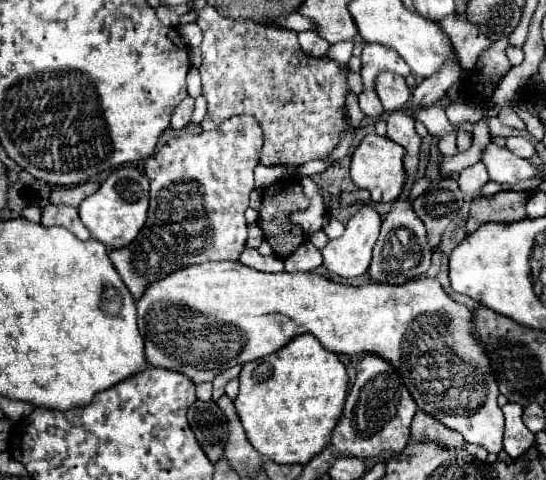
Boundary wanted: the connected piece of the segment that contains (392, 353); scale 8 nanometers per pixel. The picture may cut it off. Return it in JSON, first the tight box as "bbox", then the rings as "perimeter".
{"bbox":[137,261,505,453],"perimeter":[[[211,261],[179,269],[179,273],[171,273],[171,277],[163,281],[155,281],[155,285],[137,301],[137,323],[145,339],[147,363],[175,369],[191,377],[195,385],[213,381],[217,373],[233,365],[245,365],[267,357],[287,345],[293,337],[311,333],[331,353],[371,353],[383,357],[401,375],[423,413],[449,429],[459,431],[467,443],[479,443],[489,453],[499,453],[503,449],[505,417],[497,405],[499,387],[491,373],[491,359],[473,333],[473,321],[473,309],[451,299],[437,279],[415,279],[405,285],[369,281],[353,287],[335,283],[315,271],[261,273],[239,261]]]}

